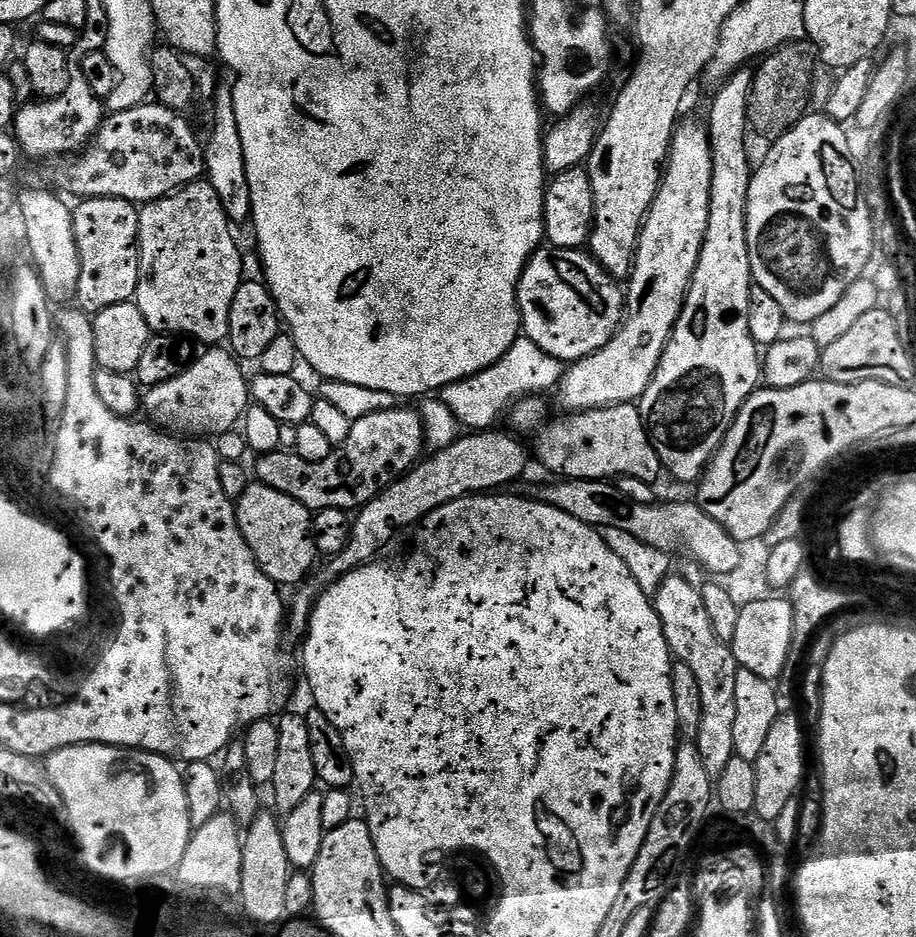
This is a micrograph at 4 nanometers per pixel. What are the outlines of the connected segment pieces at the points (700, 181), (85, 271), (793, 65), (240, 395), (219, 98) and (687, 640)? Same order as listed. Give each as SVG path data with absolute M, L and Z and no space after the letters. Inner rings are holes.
M703 119L686 120L672 135L672 150L668 154L668 163L662 173L660 189L650 206L648 216L644 219L640 245L636 247L636 264L632 267L632 275L626 284L626 311L623 321L610 338L610 342L602 346L602 350L567 365L558 385L560 404L565 413L588 412L592 408L609 408L615 404L639 401L646 386L650 386L654 378L654 370L658 370L658 362L682 314L684 299L706 238L706 226L710 222L712 186L712 142L708 137L707 123Z
M98 196L81 199L73 216L81 274L75 303L95 314L115 304L127 304L138 290L140 277L140 208L120 197Z
M793 42L769 52L759 61L760 69L755 69L752 78L752 93L748 103L748 122L753 133L765 136L768 142L778 139L796 125L809 111L814 81L817 79L818 56L811 43Z
M210 348L201 359L195 359L182 375L149 389L142 400L147 419L157 427L173 434L185 434L194 438L215 438L222 433L233 431L250 404L250 386L240 367L237 357L227 349Z
M221 79L216 87L216 117L212 120L212 133L208 142L203 145L204 171L206 182L218 194L218 202L222 202L222 210L227 214L233 225L247 225L252 218L252 203L250 202L250 178L246 178L246 154L242 150L242 134L238 130L238 118L234 110L232 97L233 81Z
M669 574L666 582L662 582L659 591L656 592L654 603L656 613L662 622L662 630L666 634L668 649L679 663L690 666L694 670L694 675L698 677L698 686L702 689L702 726L698 726L698 734L694 741L698 748L698 753L702 756L702 763L706 766L706 772L711 778L722 774L730 762L730 758L736 755L734 750L734 682L738 679L738 665L730 644L722 641L714 632L713 623L706 614L705 603L701 589L690 581L683 580L677 574Z

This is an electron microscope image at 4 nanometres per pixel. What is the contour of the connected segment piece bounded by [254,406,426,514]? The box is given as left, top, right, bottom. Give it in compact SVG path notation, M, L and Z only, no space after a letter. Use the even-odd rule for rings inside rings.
M397 406L353 420L350 438L335 445L330 458L322 458L322 462L306 462L295 450L264 452L256 460L254 476L259 483L302 502L313 514L322 510L351 513L415 468L425 452L423 415L417 409Z

